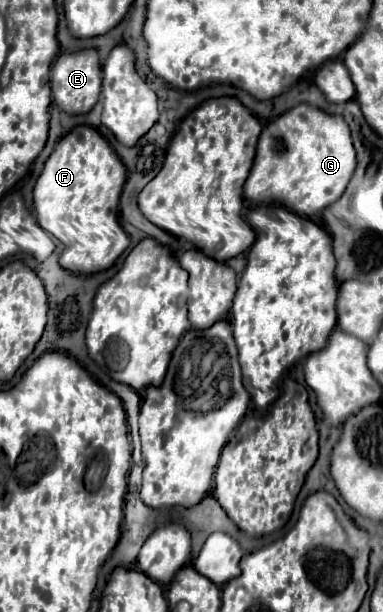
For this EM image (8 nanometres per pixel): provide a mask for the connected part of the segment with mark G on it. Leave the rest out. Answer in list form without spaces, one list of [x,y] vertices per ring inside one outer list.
[[[301,103],[263,129],[255,163],[245,183],[245,199],[283,205],[295,215],[309,219],[343,195],[355,167],[355,149],[345,119]]]

